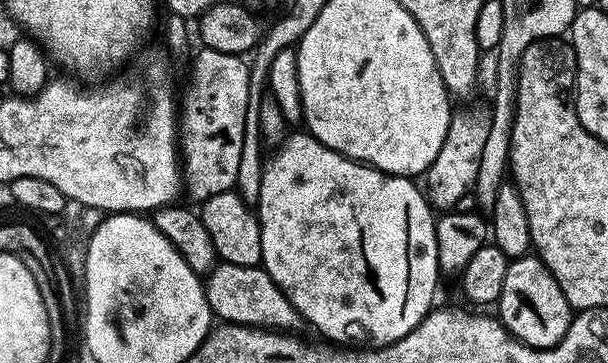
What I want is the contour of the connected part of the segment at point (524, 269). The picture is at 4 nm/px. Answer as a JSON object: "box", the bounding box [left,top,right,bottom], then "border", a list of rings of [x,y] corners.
{"box":[495,253,574,347],"border":[[[530,253],[510,262],[507,278],[503,280],[503,293],[499,293],[495,304],[495,315],[518,341],[526,347],[554,347],[569,332],[574,314],[563,289],[559,289],[559,281],[551,277],[551,269],[547,269],[536,254]]]}

